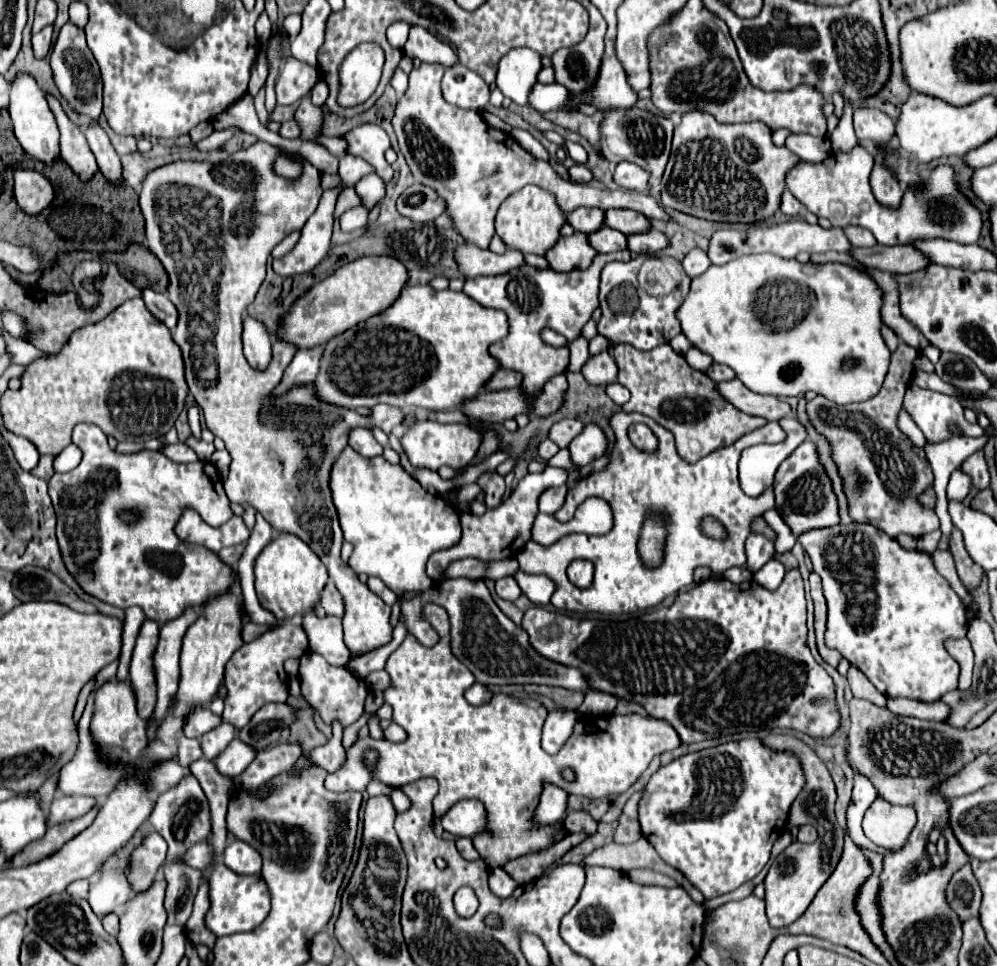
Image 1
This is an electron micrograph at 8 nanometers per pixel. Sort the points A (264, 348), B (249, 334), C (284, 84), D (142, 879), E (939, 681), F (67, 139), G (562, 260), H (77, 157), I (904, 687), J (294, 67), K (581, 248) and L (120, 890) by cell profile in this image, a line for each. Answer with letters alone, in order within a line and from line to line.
A B
C J
D
E I
F H
G K
L

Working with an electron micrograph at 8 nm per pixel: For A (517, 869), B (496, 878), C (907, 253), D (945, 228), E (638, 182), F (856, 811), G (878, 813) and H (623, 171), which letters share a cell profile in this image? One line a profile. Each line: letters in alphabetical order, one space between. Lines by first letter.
A
B
C
D
E H
F
G

